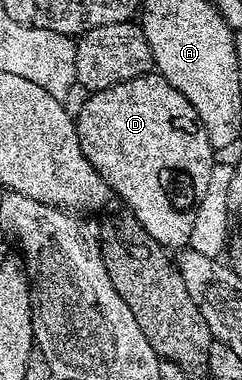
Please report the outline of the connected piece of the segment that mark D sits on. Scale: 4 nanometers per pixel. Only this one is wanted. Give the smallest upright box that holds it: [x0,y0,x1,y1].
[75,71,217,250]

